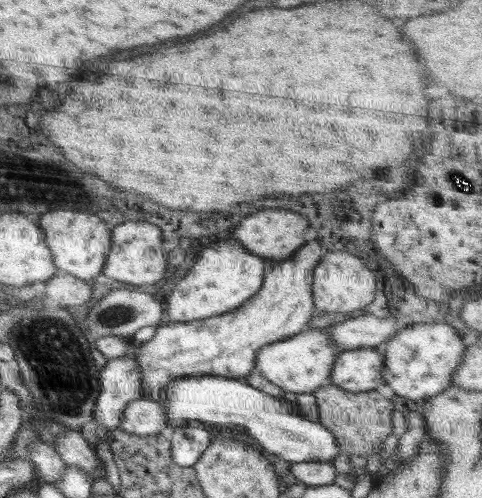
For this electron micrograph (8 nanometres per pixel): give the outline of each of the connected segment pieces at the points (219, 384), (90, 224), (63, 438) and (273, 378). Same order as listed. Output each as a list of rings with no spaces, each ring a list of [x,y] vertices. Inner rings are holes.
[[[196,375],[176,377],[165,386],[164,403],[168,431],[173,431],[189,420],[202,423],[234,424],[245,428],[247,435],[261,444],[278,459],[290,463],[328,461],[342,454],[334,435],[320,422],[314,422],[298,414],[284,414],[272,408],[275,397],[266,394],[244,380]]]
[[[60,210],[44,214],[38,226],[45,234],[45,243],[50,249],[52,262],[60,273],[66,272],[87,282],[100,274],[112,244],[111,232],[106,222],[88,212]]]
[[[64,427],[63,432],[53,434],[52,447],[66,465],[82,469],[95,482],[106,478],[104,463],[96,456],[95,449],[82,437],[79,429]]]
[[[312,327],[312,331],[300,332],[284,340],[262,346],[257,352],[253,370],[284,391],[295,392],[297,395],[313,393],[317,388],[330,384],[329,374],[339,354],[337,344],[331,340],[329,332],[319,327]]]

